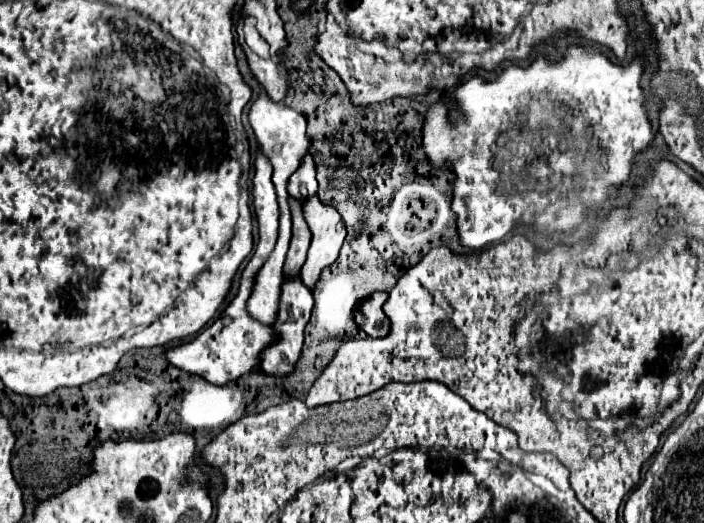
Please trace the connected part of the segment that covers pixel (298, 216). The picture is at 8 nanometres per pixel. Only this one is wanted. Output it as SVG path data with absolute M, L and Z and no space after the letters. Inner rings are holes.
M293 198L289 200L289 204L291 204L291 214L293 214L293 238L291 238L291 246L289 246L287 260L285 260L285 276L297 278L299 270L305 262L305 256L307 256L311 232L309 232L305 218L303 218L301 206L297 206L297 202L293 202Z

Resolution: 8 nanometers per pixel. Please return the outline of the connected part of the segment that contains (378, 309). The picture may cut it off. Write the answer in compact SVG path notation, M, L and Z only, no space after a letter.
M387 292L371 294L371 298L361 302L355 312L357 314L355 322L371 338L385 338L391 330L391 322L383 312L383 302L387 300L387 296L389 296Z

